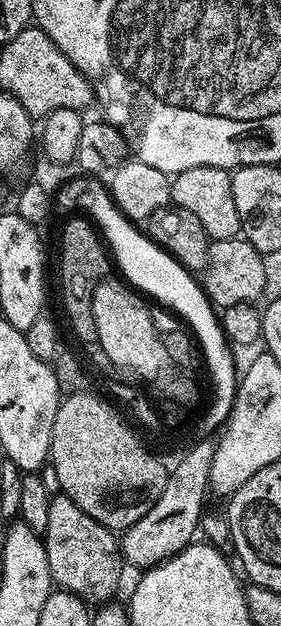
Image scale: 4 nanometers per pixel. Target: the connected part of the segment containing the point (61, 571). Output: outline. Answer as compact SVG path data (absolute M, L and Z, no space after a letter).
M57 493L49 500L47 529L43 532L47 565L54 584L62 592L77 596L86 604L105 605L114 598L121 583L123 556L118 536L109 528L99 525L75 501Z

